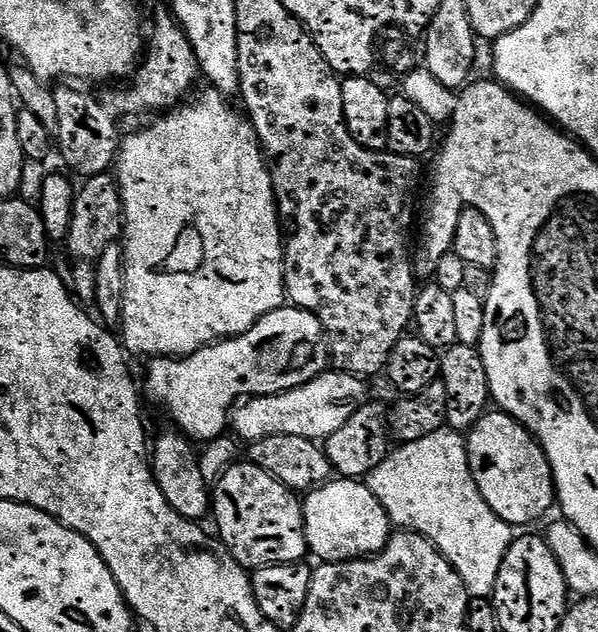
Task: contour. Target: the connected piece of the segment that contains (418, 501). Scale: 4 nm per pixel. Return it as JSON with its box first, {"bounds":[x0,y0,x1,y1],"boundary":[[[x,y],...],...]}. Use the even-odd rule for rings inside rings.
{"bounds":[366,425,514,598],"boundary":[[[445,425],[418,441],[400,443],[367,474],[366,482],[370,493],[378,497],[382,509],[386,509],[388,518],[397,528],[415,531],[423,539],[430,540],[444,554],[446,561],[450,561],[462,577],[464,587],[471,598],[491,598],[498,571],[513,541],[514,529],[490,509],[490,505],[486,504],[485,498],[479,492],[473,474],[470,473],[467,442],[461,432]],[[435,455],[440,455],[441,461],[444,462],[441,467]]]}

